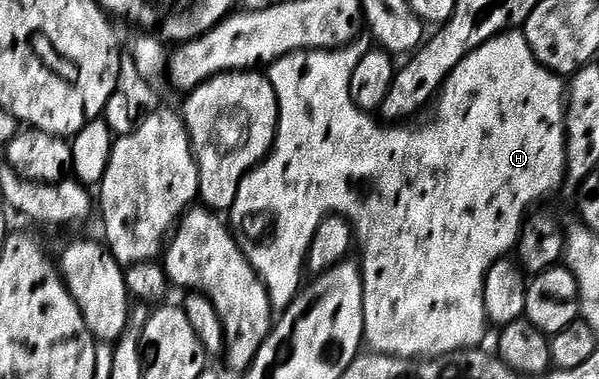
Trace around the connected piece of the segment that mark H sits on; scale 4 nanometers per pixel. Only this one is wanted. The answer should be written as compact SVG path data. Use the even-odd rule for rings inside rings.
M513 29L513 30L509 30L509 31L506 31L506 32L504 32L504 33L501 33L501 34L498 34L498 35L497 35L497 36L496 36L496 38L491 38L491 39L490 39L490 40L489 40L489 41L487 41L487 42L486 42L486 43L485 43L485 44L481 44L481 45L480 45L480 46L479 46L479 47L478 47L478 48L477 48L477 49L475 49L475 50L474 50L474 51L473 51L473 52L469 52L469 56L465 56L465 60L461 60L461 64L457 64L457 68L453 68L453 72L452 72L452 73L451 73L451 74L450 74L450 76L449 76L449 77L447 77L447 78L446 78L446 80L445 80L445 81L443 81L443 89L442 89L442 90L440 90L440 91L439 91L439 93L438 93L438 95L437 95L437 101L436 101L436 102L435 102L435 103L434 103L434 106L433 106L433 111L434 111L434 110L435 110L435 115L433 115L433 116L432 116L432 118L431 118L431 119L429 119L429 120L428 120L428 122L423 122L423 123L421 123L421 124L420 124L420 126L411 126L411 125L415 125L415 124L384 124L384 123L383 123L383 122L382 122L382 121L380 121L380 119L379 119L379 118L378 118L378 117L375 117L375 116L372 116L372 115L371 115L371 114L370 114L370 113L368 113L368 111L366 111L366 110L362 110L362 109L361 109L361 108L357 108L357 104L353 104L353 96L352 96L352 95L351 95L351 93L350 93L350 92L349 92L349 80L353 80L353 68L357 68L357 64L361 64L361 56L365 56L365 55L366 55L366 54L367 54L367 51L368 51L368 49L369 49L369 46L368 46L368 43L367 43L367 44L365 44L365 43L363 43L363 40L356 40L356 41L354 41L354 42L350 42L350 43L349 43L349 45L347 45L347 46L340 46L340 47L339 47L339 49L337 49L337 50L298 50L298 52L296 52L296 53L295 53L295 54L286 54L286 56L284 56L284 57L283 57L283 58L279 58L279 59L278 59L278 60L276 60L276 61L275 61L275 62L272 62L272 63L271 63L271 65L270 65L270 66L268 66L268 67L266 67L266 70L265 70L265 76L266 76L266 77L267 77L267 79L269 79L269 80L270 80L270 81L271 81L271 83L272 83L272 84L273 84L273 88L274 88L274 89L275 89L275 91L276 91L276 92L277 92L277 104L278 104L278 105L279 105L279 123L278 123L278 124L277 124L277 132L276 132L276 133L275 133L275 143L273 143L273 144L272 144L272 145L271 145L271 150L270 150L270 151L269 151L269 152L268 152L268 154L267 154L267 157L266 157L266 158L264 158L264 159L263 159L263 161L262 161L262 162L260 162L260 163L259 163L259 165L257 165L257 166L254 166L254 167L253 167L253 169L251 169L251 170L250 170L250 172L249 172L249 173L248 173L248 174L246 174L246 175L245 175L245 176L244 176L244 177L243 177L243 179L242 179L242 180L241 180L241 188L237 188L237 200L236 200L236 201L235 201L235 203L233 203L233 205L232 205L232 206L231 206L231 208L230 208L230 211L229 211L229 222L230 222L230 225L231 225L231 226L232 226L232 227L233 227L233 230L234 230L234 233L235 233L235 234L236 234L236 235L238 235L238 237L239 237L239 238L240 238L240 239L242 239L242 242L241 242L241 245L242 245L242 247L243 247L243 252L244 252L244 254L246 254L246 256L247 256L247 259L249 259L249 260L250 260L250 261L251 261L251 267L252 267L252 268L254 268L254 269L255 269L255 271L257 271L257 273L258 273L258 274L259 274L259 279L261 279L261 280L262 280L262 281L263 281L263 283L264 283L264 284L265 284L265 288L266 288L266 289L267 289L267 291L268 291L268 292L269 292L269 300L270 300L270 301L271 301L271 308L272 308L272 311L275 311L275 312L282 312L282 311L284 311L284 310L286 310L286 308L287 308L287 306L288 306L288 305L289 305L289 304L293 304L293 300L294 300L294 299L295 299L295 298L296 298L296 297L297 297L297 295L299 295L299 291L300 291L300 289L301 289L301 287L302 287L302 286L303 286L303 285L304 285L304 282L305 282L305 277L304 277L304 278L303 278L303 274L304 274L304 275L305 275L305 267L306 267L306 265L307 265L307 249L308 249L308 248L309 248L309 247L311 247L311 245L312 245L312 244L313 244L313 236L314 236L314 235L315 235L315 233L316 233L316 232L317 232L317 228L318 228L318 227L319 227L319 225L321 225L321 223L323 223L323 219L324 219L324 218L330 218L330 217L332 217L332 216L342 216L342 217L344 217L344 218L346 218L346 219L347 219L347 221L348 221L348 222L350 222L350 223L351 223L351 229L352 229L352 231L353 231L353 234L354 234L354 237L355 237L355 238L356 238L356 239L357 239L357 242L358 242L358 245L359 245L359 242L360 242L360 244L361 244L361 245L363 245L363 246L364 246L364 248L365 248L365 249L367 249L367 266L366 266L366 262L365 262L365 293L366 293L366 296L367 296L367 299L366 299L366 300L365 300L365 324L364 324L364 325L363 325L363 337L364 337L364 339L365 339L365 342L366 342L366 345L367 345L367 346L368 346L368 347L370 347L370 349L371 349L371 350L372 350L372 351L374 351L374 353L376 353L376 354L391 354L391 355L393 355L393 357L395 357L395 358L413 358L413 359L416 359L416 360L426 360L426 359L429 359L429 358L440 358L440 357L441 357L441 356L445 356L445 355L446 355L446 354L452 354L452 353L453 353L453 352L457 352L457 351L458 351L458 350L474 350L474 349L476 349L476 348L479 348L479 347L482 347L482 346L483 346L483 345L484 345L484 343L483 343L483 337L485 337L485 336L486 336L486 334L487 334L487 330L488 330L488 331L489 331L489 323L488 323L488 320L487 320L487 313L486 313L486 312L485 312L485 296L484 296L484 295L483 295L483 293L484 293L484 292L485 292L485 276L486 276L486 275L487 275L487 273L488 273L488 272L489 272L489 268L493 268L493 264L494 264L494 263L495 263L495 262L498 262L498 261L500 261L500 260L503 260L503 259L506 259L506 258L507 258L507 257L508 257L508 255L510 255L510 254L507 254L507 253L509 253L509 252L510 252L510 250L511 250L511 253L512 253L512 251L514 251L514 250L515 250L515 249L516 249L516 247L518 247L518 244L519 244L519 234L520 234L520 233L521 233L521 232L522 232L522 230L523 230L523 224L524 224L524 222L526 222L526 221L527 221L527 216L528 216L528 214L530 214L530 213L532 213L532 211L534 211L534 210L535 210L535 209L536 209L536 207L538 207L538 206L535 206L535 205L537 205L537 204L538 204L538 202L543 202L543 201L545 201L545 200L546 200L546 198L547 198L547 197L549 197L549 196L550 196L550 194L555 194L555 193L557 193L557 192L558 192L558 190L559 190L559 185L561 185L561 184L562 184L562 185L564 185L564 182L565 182L565 179L566 179L566 177L567 177L567 91L566 91L566 89L565 89L565 82L564 82L564 79L563 79L563 78L562 78L562 77L560 77L560 75L557 75L557 74L555 74L555 73L553 73L553 71L552 71L552 70L550 70L550 69L549 69L549 68L545 68L545 67L544 67L544 66L542 66L542 65L541 65L541 64L540 64L540 63L539 63L539 61L538 61L538 60L537 60L537 56L533 56L533 52L532 52L532 51L531 51L531 49L530 49L530 48L529 48L529 40L528 40L528 39L527 39L527 37L525 37L525 36L524 36L524 35L523 35L523 34L522 34L522 32L520 32L520 31L519 31L519 30L518 30L518 29Z

